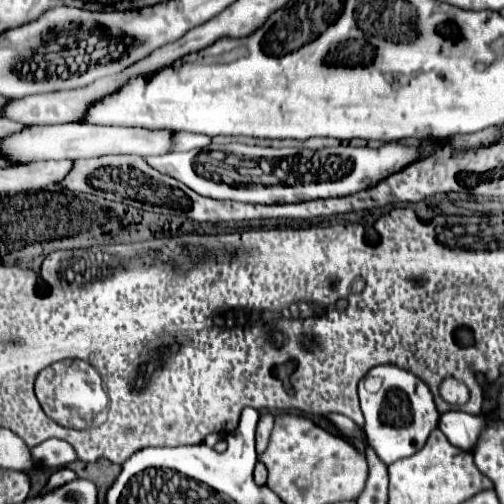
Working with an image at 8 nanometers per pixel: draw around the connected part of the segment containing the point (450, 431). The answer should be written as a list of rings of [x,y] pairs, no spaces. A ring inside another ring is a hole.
[[[447,411],[439,419],[439,429],[443,431],[443,435],[461,449],[473,449],[485,425],[487,425],[487,417],[469,415],[461,411]]]

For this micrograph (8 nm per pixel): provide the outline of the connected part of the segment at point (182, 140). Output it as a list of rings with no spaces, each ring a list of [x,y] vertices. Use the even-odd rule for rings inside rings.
[[[175,133],[171,151],[189,151],[189,149],[205,149],[211,145],[211,139],[207,135],[197,133]]]

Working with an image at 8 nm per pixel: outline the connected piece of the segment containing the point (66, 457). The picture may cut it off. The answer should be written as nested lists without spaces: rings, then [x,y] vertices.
[[[47,439],[31,449],[31,457],[41,467],[65,467],[75,461],[73,447],[61,439]]]

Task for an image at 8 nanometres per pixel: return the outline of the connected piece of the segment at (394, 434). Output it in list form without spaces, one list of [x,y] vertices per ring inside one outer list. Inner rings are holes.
[[[381,365],[373,367],[367,377],[359,383],[359,399],[361,399],[361,411],[365,415],[365,433],[367,443],[375,449],[377,457],[391,465],[403,457],[409,457],[419,451],[421,445],[425,445],[429,433],[437,427],[439,413],[433,403],[433,395],[429,387],[419,381],[413,373],[399,369],[395,365]],[[367,377],[379,377],[381,387],[377,391],[369,391],[365,387]]]

